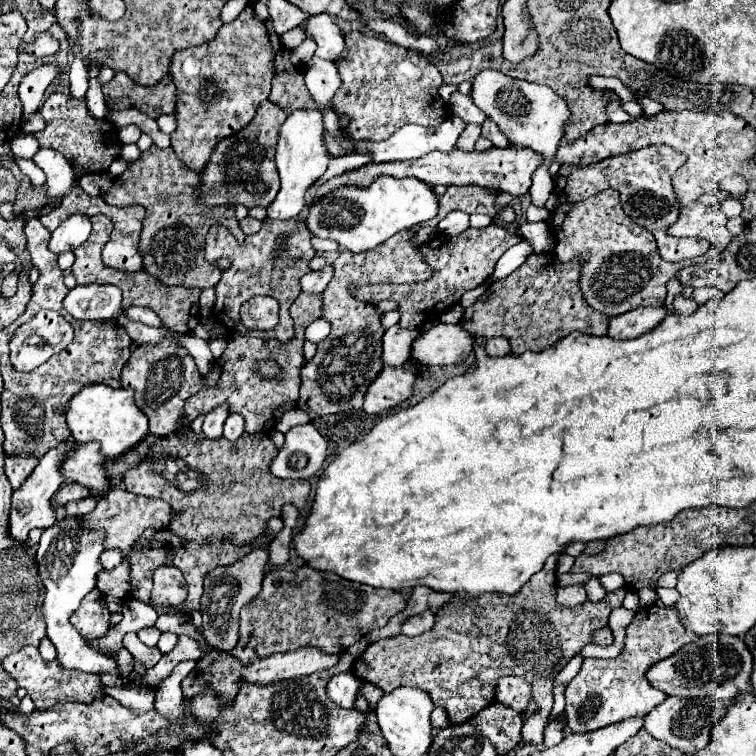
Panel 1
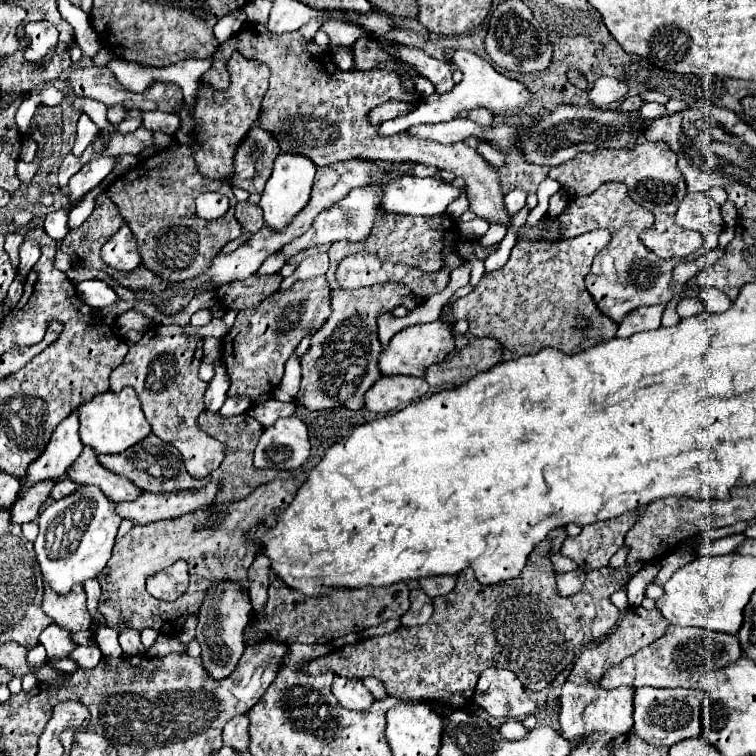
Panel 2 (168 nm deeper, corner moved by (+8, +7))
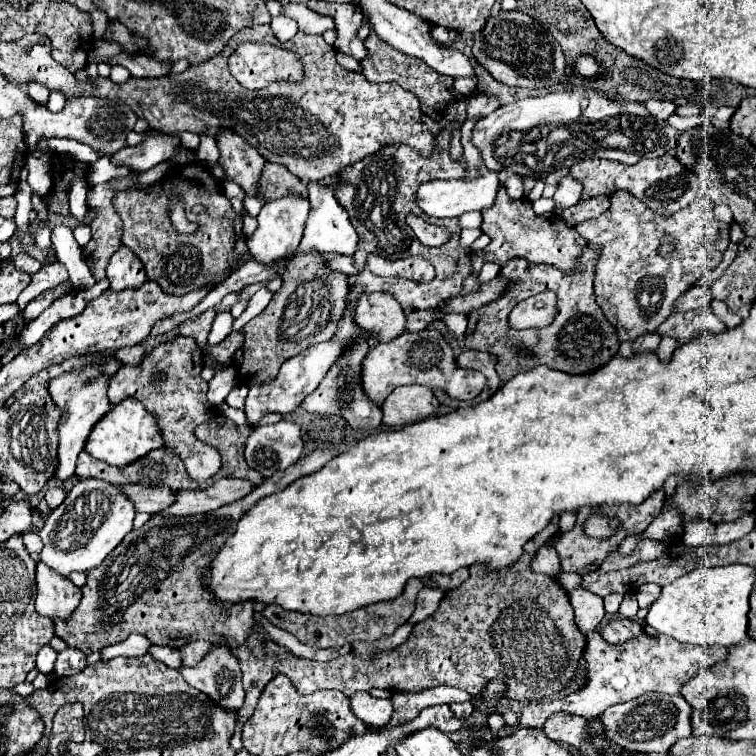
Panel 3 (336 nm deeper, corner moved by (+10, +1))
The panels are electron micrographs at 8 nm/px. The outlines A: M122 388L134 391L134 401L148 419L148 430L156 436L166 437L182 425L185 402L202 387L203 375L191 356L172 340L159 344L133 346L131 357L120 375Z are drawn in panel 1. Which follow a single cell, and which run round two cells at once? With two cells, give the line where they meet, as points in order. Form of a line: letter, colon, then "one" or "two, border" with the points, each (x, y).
A: one

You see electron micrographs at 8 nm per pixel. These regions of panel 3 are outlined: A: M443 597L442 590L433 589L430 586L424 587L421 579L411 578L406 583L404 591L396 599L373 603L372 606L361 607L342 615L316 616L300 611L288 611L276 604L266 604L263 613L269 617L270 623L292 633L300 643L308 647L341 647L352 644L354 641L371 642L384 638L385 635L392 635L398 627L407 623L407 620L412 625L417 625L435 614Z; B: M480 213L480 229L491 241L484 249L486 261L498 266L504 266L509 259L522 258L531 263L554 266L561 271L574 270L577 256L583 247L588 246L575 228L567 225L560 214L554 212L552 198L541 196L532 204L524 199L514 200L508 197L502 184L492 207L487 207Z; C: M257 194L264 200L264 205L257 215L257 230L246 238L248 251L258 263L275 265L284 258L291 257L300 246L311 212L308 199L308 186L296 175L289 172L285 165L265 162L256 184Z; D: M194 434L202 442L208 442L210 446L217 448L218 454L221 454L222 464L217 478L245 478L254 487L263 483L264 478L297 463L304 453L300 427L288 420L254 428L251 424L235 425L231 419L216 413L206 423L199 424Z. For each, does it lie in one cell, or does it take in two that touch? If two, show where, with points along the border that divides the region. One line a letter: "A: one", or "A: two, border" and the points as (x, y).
A: two, border (423, 586), (416, 594), (415, 608), (408, 619)
B: two, border (532, 204), (531, 207), (537, 214), (553, 212)
C: two, border (307, 196), (290, 189), (278, 198), (264, 200)
D: two, border (254, 428), (246, 439), (243, 458), (264, 477)

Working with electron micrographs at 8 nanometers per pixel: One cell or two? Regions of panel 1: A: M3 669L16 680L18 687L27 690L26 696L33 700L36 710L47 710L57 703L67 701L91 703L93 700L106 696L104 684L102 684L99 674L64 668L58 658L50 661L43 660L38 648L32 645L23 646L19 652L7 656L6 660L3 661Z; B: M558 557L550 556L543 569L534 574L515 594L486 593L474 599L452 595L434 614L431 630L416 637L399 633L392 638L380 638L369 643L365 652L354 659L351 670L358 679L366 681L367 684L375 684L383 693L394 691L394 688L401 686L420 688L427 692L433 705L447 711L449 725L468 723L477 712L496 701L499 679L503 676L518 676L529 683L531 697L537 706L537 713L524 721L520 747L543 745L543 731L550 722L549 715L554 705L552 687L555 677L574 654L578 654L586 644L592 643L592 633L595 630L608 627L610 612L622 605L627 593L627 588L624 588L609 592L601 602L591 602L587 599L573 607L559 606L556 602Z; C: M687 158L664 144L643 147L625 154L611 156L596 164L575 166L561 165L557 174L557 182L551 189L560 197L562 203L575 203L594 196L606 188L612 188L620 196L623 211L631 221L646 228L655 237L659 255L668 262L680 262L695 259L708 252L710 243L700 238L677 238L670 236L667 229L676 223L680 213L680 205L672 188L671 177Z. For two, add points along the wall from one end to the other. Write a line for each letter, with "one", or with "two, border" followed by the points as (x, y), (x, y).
A: one
B: one
C: one

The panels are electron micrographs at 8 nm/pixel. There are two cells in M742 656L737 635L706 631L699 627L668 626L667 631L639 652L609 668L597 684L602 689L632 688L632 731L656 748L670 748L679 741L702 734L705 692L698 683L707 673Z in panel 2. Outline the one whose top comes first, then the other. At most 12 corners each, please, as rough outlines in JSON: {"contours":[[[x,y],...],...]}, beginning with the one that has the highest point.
{"contours":[[[670,625],[597,684],[695,689],[737,635]],[[638,687],[632,731],[656,748],[702,734],[701,688]]]}

